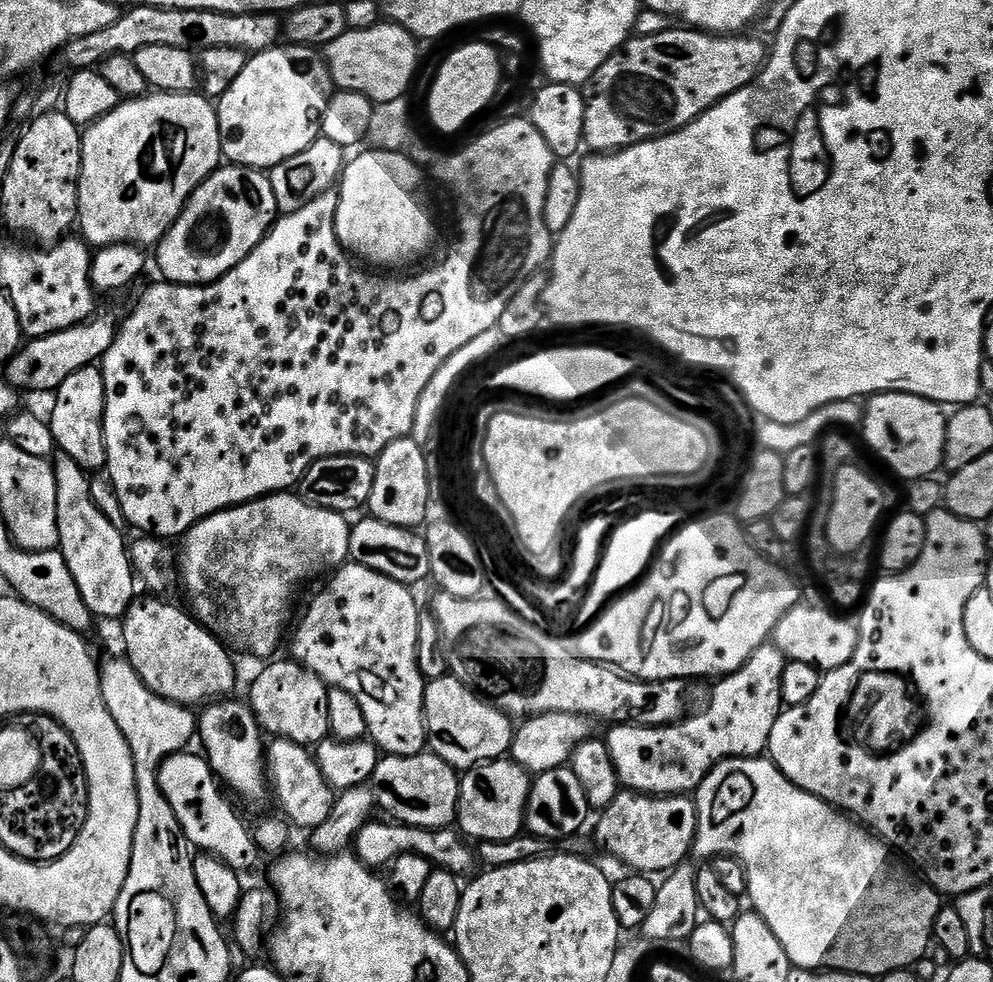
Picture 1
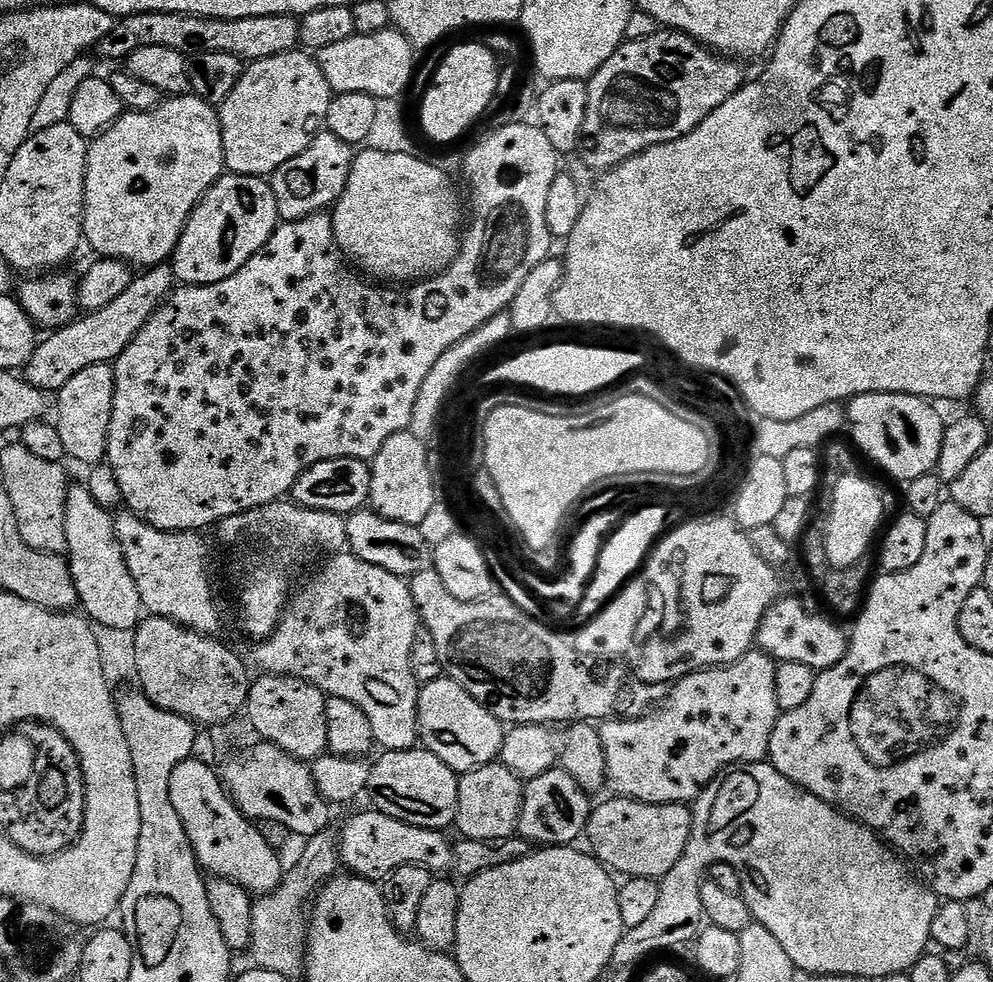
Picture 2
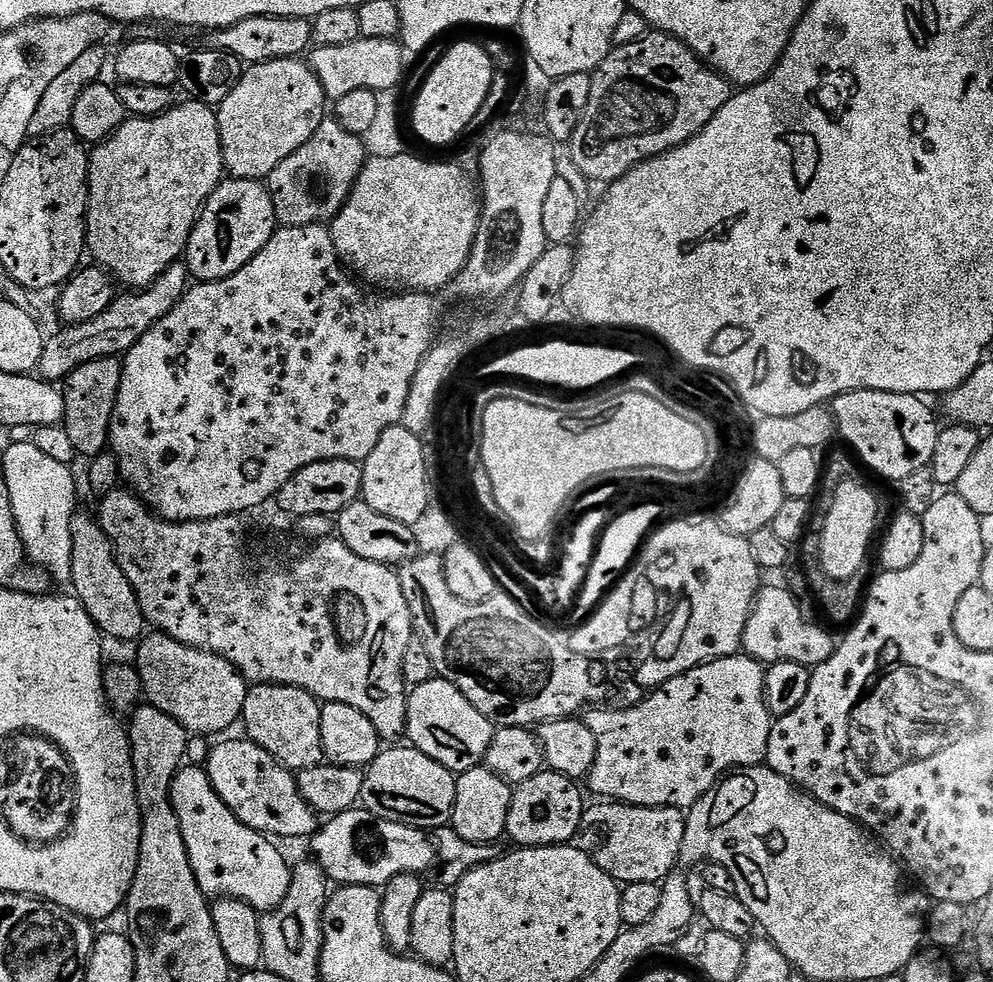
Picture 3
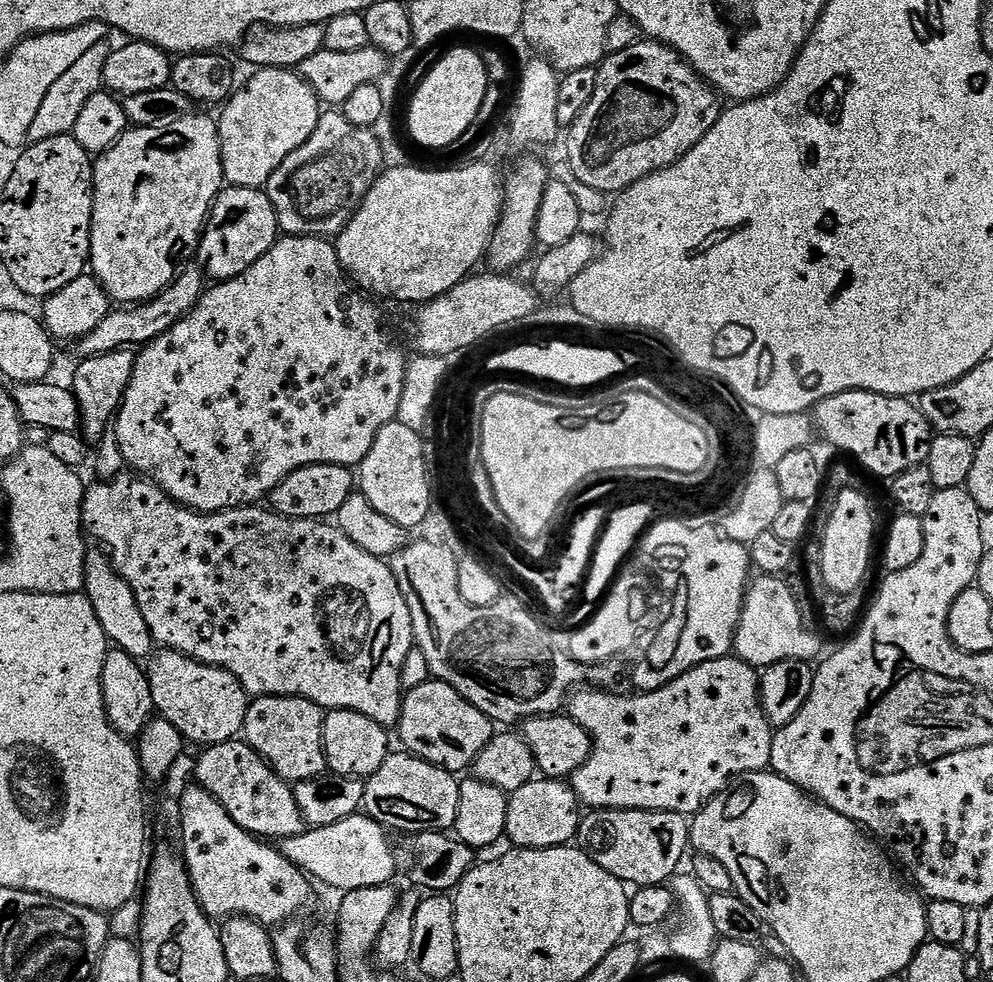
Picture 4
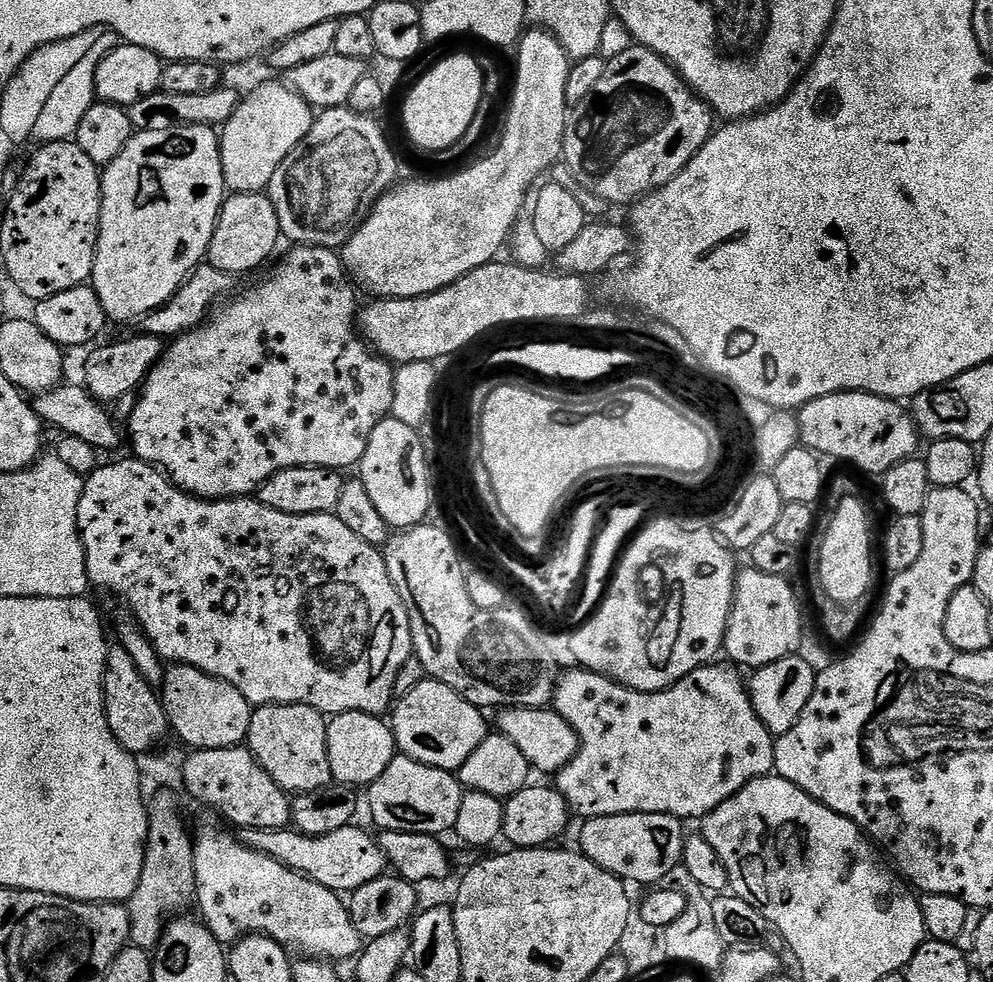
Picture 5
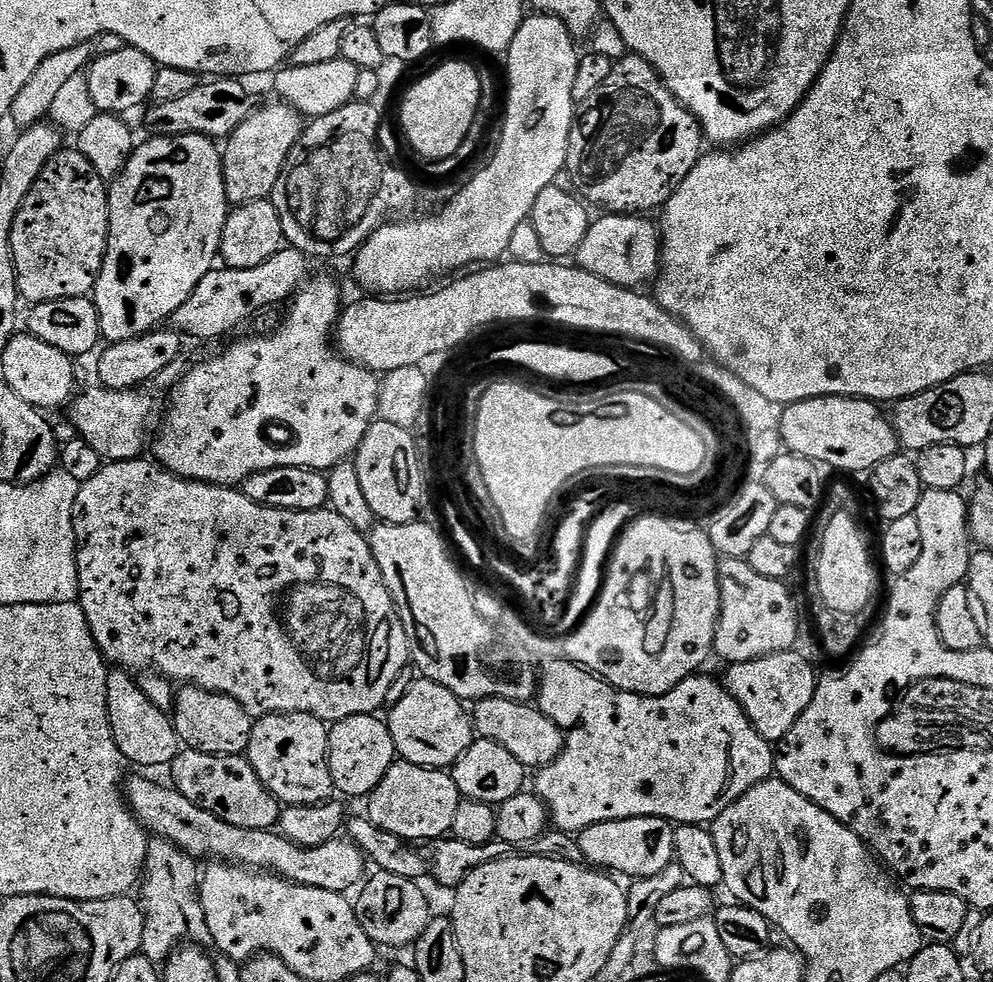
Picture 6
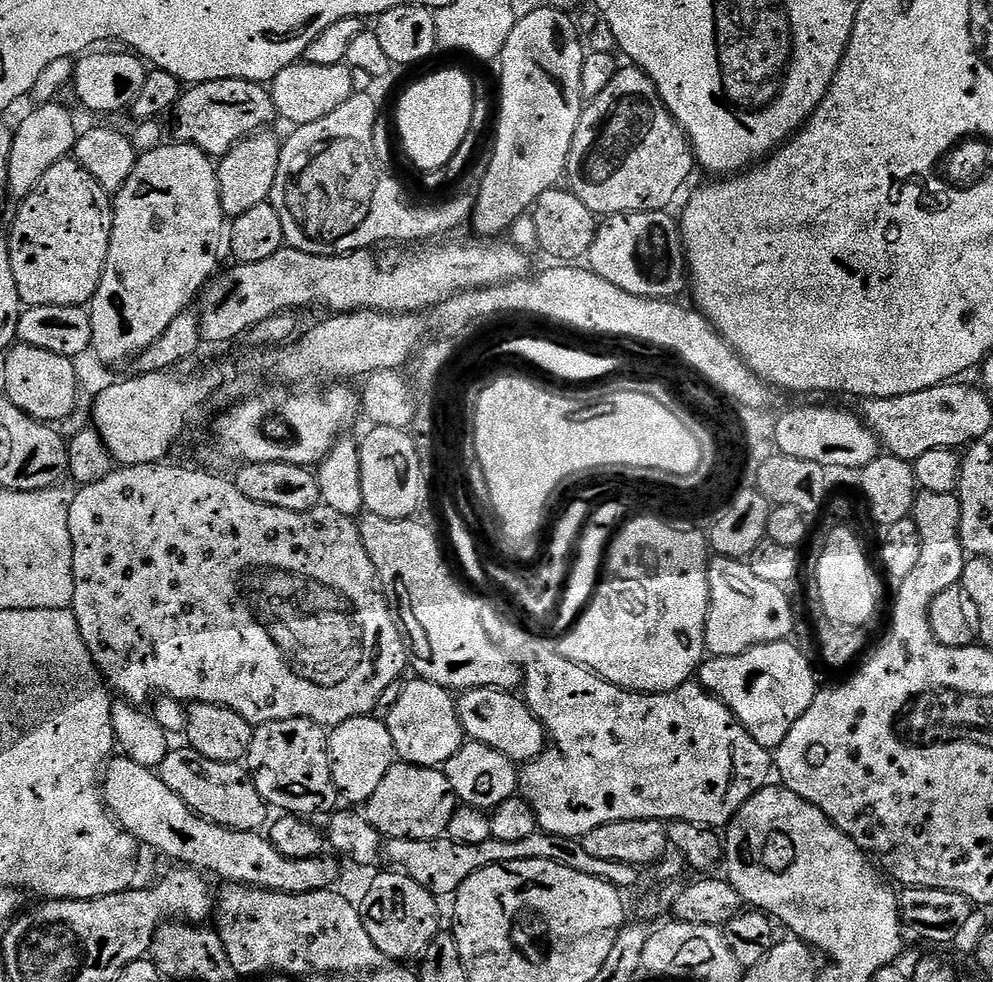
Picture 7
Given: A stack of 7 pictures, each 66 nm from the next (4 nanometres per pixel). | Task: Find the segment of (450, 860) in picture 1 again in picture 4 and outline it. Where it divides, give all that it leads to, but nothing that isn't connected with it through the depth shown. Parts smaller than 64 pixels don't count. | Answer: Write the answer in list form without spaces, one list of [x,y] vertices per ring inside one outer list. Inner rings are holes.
[[[357,814],[342,822],[334,822],[334,826],[309,827],[300,836],[291,836],[283,841],[282,851],[290,863],[301,868],[313,881],[321,880],[326,887],[337,888],[337,893],[343,894],[363,888],[382,888],[391,881],[388,879],[396,872],[396,852],[388,836],[389,833],[377,820],[366,814]]]

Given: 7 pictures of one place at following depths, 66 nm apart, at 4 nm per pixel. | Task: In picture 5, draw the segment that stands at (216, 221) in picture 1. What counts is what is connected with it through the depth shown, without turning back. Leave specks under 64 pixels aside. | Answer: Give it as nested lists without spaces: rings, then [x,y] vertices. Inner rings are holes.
[[[237,192],[229,195],[218,214],[214,238],[210,238],[207,263],[229,274],[252,272],[272,256],[276,243],[282,240],[278,214],[264,192]]]

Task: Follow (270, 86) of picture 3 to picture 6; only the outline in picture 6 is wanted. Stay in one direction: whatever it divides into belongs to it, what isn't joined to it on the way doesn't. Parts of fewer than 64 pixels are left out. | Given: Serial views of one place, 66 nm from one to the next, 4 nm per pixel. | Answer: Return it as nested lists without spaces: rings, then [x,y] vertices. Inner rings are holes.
[[[283,102],[257,107],[238,130],[227,137],[222,148],[224,162],[224,185],[229,205],[239,206],[255,200],[267,200],[286,166],[290,150],[298,142],[302,131],[302,117],[299,112]]]

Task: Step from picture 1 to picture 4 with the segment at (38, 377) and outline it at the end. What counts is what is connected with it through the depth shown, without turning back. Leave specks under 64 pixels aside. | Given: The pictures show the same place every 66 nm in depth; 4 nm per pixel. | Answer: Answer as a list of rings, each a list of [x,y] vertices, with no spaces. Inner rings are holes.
[[[185,266],[176,273],[176,279],[172,281],[172,285],[163,288],[154,299],[146,300],[142,304],[120,306],[109,311],[108,316],[102,318],[99,326],[94,326],[94,330],[90,330],[90,334],[86,334],[78,341],[78,348],[81,352],[79,355],[87,358],[110,354],[119,348],[132,350],[158,339],[179,320],[186,318],[186,314],[190,314],[190,310],[194,310],[194,306],[206,291],[204,280],[206,281],[205,273],[199,267]]]

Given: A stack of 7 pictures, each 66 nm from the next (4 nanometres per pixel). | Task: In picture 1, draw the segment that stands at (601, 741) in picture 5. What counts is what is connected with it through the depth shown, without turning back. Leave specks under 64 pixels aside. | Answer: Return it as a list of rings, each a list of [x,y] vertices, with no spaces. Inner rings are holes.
[[[769,642],[749,658],[744,665],[736,672],[732,672],[729,676],[717,679],[716,684],[712,688],[712,697],[708,700],[708,708],[701,710],[697,716],[689,715],[687,718],[680,721],[678,724],[667,724],[664,728],[641,728],[634,724],[621,724],[611,729],[612,733],[606,736],[606,743],[610,750],[610,758],[614,758],[614,766],[618,770],[618,778],[621,785],[625,789],[633,792],[642,792],[649,796],[682,796],[685,794],[695,793],[700,787],[700,783],[706,778],[706,774],[710,774],[710,770],[716,764],[721,764],[724,760],[734,760],[737,758],[756,758],[767,749],[768,739],[770,738],[770,730],[774,730],[774,722],[780,717],[782,709],[785,707],[784,699],[782,698],[782,674],[785,666],[784,655],[782,650],[778,650],[775,643]]]

